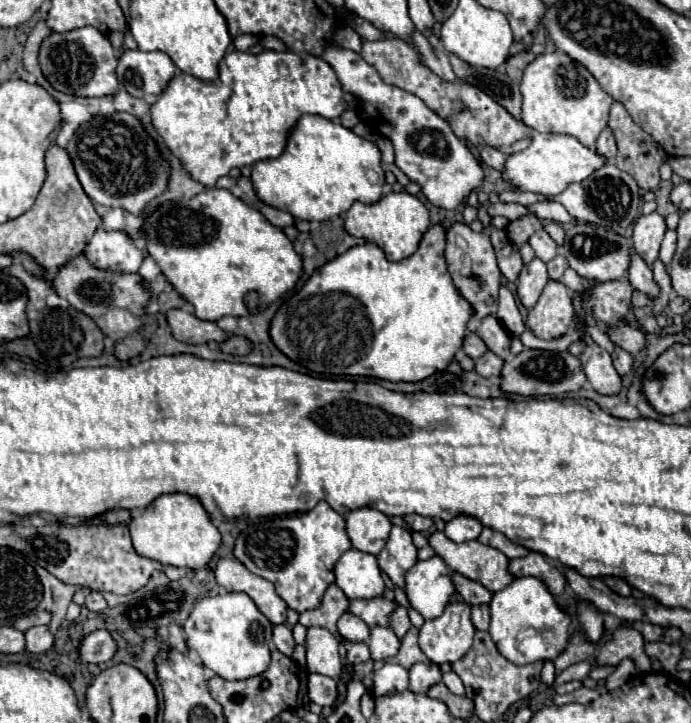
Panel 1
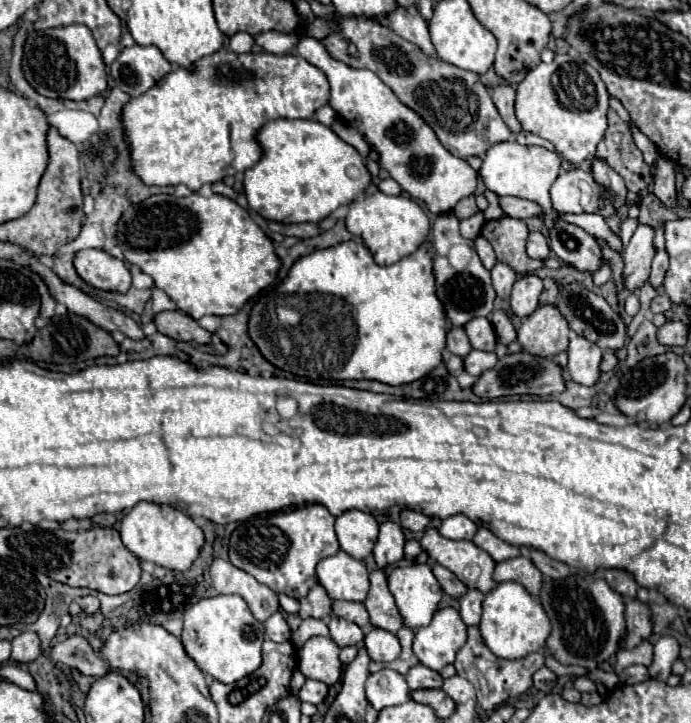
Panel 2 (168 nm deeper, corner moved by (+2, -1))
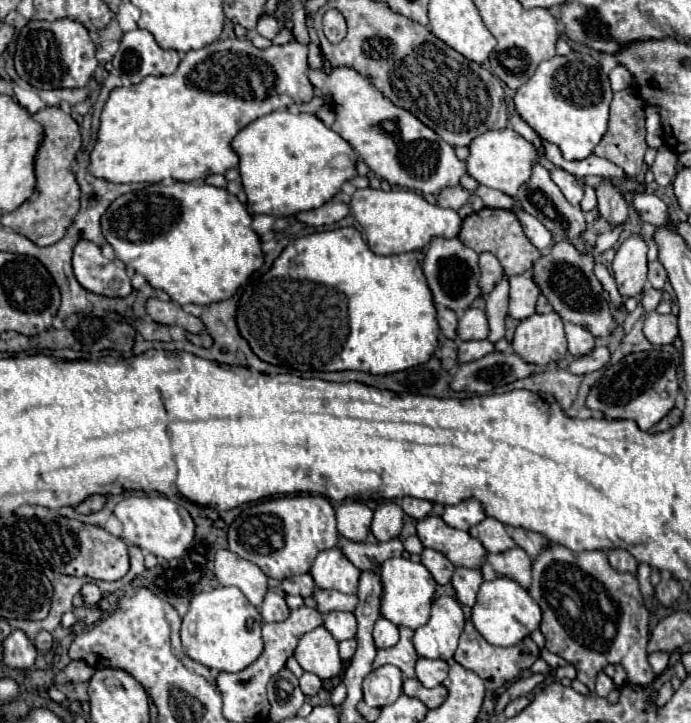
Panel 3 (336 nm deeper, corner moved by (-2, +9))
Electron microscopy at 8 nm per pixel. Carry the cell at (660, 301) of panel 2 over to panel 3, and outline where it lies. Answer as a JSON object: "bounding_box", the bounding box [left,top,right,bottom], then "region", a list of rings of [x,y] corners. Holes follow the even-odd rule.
{"bounding_box":[642,286,662,312],"region":[[[648,286],[648,288],[644,290],[644,296],[642,296],[642,306],[644,306],[644,310],[646,310],[646,312],[656,310],[656,306],[660,304],[660,298],[662,298],[662,292],[658,292],[656,288]]]}

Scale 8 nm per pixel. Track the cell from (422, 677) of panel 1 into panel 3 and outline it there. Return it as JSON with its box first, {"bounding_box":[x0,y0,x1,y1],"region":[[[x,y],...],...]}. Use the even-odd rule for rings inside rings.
{"bounding_box":[416,658,448,688],"region":[[[420,658],[416,664],[416,678],[426,686],[434,688],[440,686],[448,676],[448,664],[444,660],[428,660]]]}

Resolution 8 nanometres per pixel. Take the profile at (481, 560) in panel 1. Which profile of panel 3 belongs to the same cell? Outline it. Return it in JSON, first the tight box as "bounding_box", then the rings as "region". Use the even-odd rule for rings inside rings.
{"bounding_box":[418,516,486,568],"region":[[[426,516],[418,522],[420,526],[420,542],[424,548],[434,548],[442,552],[454,566],[480,568],[486,550],[478,540],[474,540],[468,532],[450,528],[440,516]]]}

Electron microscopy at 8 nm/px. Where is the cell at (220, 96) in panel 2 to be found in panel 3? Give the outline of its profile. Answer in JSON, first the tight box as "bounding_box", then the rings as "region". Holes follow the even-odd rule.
{"bounding_box":[88,38,314,184],"region":[[[228,38],[228,40],[216,40],[200,50],[190,50],[180,66],[176,68],[174,74],[170,76],[162,76],[162,78],[154,78],[154,76],[148,76],[146,80],[138,82],[138,84],[132,84],[132,86],[120,86],[120,88],[114,88],[102,108],[102,114],[100,114],[100,128],[98,128],[98,138],[90,150],[90,162],[88,162],[88,172],[96,178],[102,178],[102,180],[110,180],[114,184],[134,184],[134,182],[148,182],[148,184],[154,184],[154,182],[162,182],[166,178],[174,178],[174,180],[180,180],[180,182],[192,182],[192,180],[204,180],[206,176],[210,174],[224,174],[228,168],[234,168],[238,164],[238,156],[236,152],[230,148],[230,140],[244,128],[248,126],[252,120],[264,116],[264,114],[270,114],[274,110],[284,110],[288,104],[302,104],[302,102],[310,102],[312,96],[314,96],[314,86],[310,84],[310,80],[306,78],[306,70],[308,70],[308,46],[306,44],[300,44],[296,40],[284,44],[284,46],[270,46],[266,50],[258,50],[250,40],[240,40],[240,38]]]}

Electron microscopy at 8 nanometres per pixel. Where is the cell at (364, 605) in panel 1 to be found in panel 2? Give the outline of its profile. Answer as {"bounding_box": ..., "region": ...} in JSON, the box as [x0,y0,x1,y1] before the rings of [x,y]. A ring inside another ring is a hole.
{"bounding_box":[332,600,370,630],"region":[[[334,600],[332,610],[334,610],[334,616],[340,616],[340,618],[344,618],[348,622],[354,622],[364,630],[370,628],[370,616],[368,616],[368,610],[366,610],[366,606],[362,602]]]}

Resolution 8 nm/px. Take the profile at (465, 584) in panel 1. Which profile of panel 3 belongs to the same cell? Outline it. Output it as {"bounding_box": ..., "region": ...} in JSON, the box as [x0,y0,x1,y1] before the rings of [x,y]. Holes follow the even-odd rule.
{"bounding_box":[422,548,454,584],"region":[[[424,548],[422,554],[422,564],[428,568],[428,572],[432,574],[432,578],[436,580],[436,584],[448,584],[452,574],[454,574],[454,564],[450,564],[450,560],[446,560],[446,556],[442,556],[436,550]]]}

